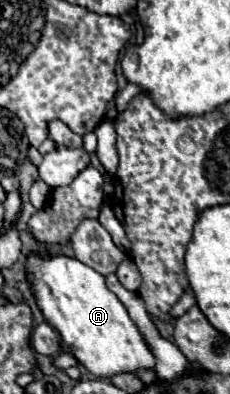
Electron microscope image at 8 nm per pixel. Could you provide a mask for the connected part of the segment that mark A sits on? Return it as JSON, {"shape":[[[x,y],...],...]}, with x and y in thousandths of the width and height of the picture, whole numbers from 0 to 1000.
{"shape":[[[130,642],[104,662],[113,703],[130,718],[130,739],[157,759],[165,784],[200,805],[200,815],[261,845],[270,865],[304,881],[304,896],[409,952],[426,957],[478,957],[530,942],[591,942],[617,931],[670,931],[670,901],[652,881],[626,871],[600,830],[574,820],[548,779],[513,764],[513,754],[461,728],[452,703],[409,688],[400,678],[365,673],[339,657],[287,652],[287,647],[235,647],[235,652],[174,652],[165,642]]]}

